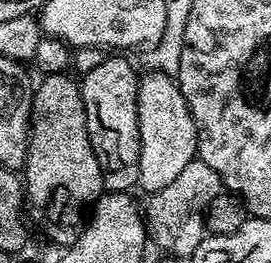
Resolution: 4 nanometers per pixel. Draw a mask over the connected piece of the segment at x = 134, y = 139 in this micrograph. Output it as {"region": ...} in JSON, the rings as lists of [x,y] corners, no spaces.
{"region":[[[110,54],[107,55],[106,60],[100,63],[94,70],[89,70],[86,75],[83,75],[80,80],[80,87],[82,90],[82,97],[84,98],[84,110],[88,118],[88,138],[92,142],[92,150],[96,150],[96,158],[102,167],[102,178],[104,181],[104,188],[106,192],[130,192],[139,187],[138,175],[140,174],[140,122],[138,121],[138,81],[140,79],[139,73],[134,73],[134,68],[125,60],[125,55]]]}

